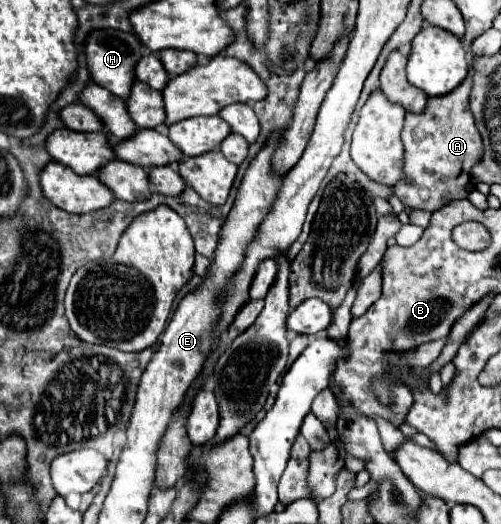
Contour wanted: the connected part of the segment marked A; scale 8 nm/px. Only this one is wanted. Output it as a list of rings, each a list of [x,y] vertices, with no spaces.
[[[472,75],[446,97],[430,97],[426,111],[420,115],[406,113],[406,123],[402,129],[402,143],[406,149],[406,177],[412,179],[410,187],[396,187],[396,197],[406,209],[438,211],[454,199],[468,197],[468,175],[470,169],[482,159],[482,137],[474,127],[474,117],[468,109]]]

